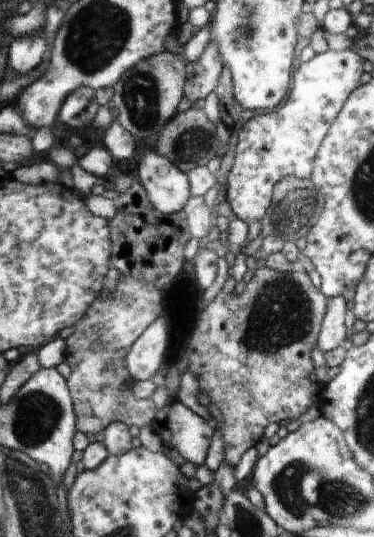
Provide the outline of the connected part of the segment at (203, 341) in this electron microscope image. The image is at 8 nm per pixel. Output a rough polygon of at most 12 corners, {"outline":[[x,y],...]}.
{"outline":[[304,270],[220,292],[187,370],[234,468],[318,402],[328,312]]}

